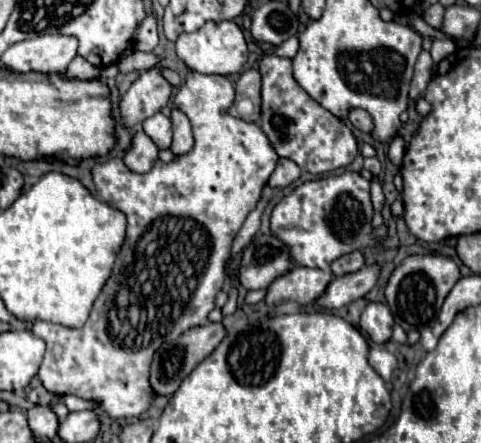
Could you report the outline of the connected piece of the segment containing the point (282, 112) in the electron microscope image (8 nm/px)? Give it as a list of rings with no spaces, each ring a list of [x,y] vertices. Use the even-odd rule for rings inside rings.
[[[263,56],[259,62],[263,76],[261,90],[261,118],[259,128],[267,136],[269,144],[279,158],[289,158],[311,174],[325,174],[337,168],[349,166],[359,154],[357,140],[343,120],[319,106],[293,78],[293,66],[289,58]]]

